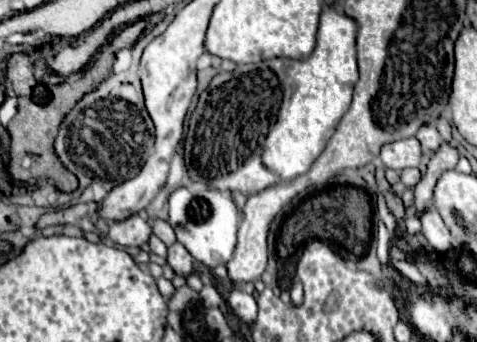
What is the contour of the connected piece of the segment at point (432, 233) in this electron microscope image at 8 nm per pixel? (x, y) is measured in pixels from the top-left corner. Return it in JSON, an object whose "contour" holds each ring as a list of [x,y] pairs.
{"contour":[[[435,208],[421,216],[421,224],[423,224],[423,236],[429,240],[429,244],[436,252],[447,252],[451,248],[451,234],[447,226],[441,222],[441,216],[437,214]]]}

